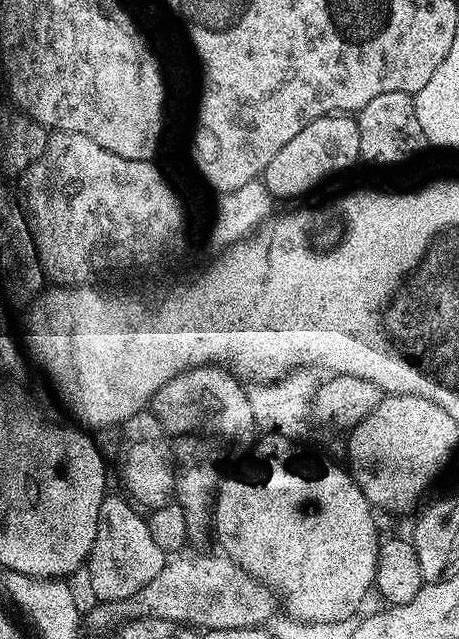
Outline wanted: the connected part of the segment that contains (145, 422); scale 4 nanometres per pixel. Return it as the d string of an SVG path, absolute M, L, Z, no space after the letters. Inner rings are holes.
M152 412L139 415L135 426L135 438L130 439L128 451L125 455L126 493L130 499L142 509L152 510L161 507L172 499L179 479L179 463L177 464L177 446L171 442L171 434L167 426Z

